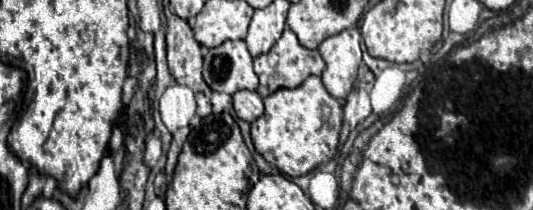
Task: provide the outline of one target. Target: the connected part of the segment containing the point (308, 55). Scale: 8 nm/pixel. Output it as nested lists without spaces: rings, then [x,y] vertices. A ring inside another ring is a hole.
[[[287,27],[283,31],[281,39],[271,47],[269,53],[255,57],[255,73],[259,77],[257,93],[261,97],[267,97],[267,95],[271,95],[271,93],[275,93],[277,89],[283,89],[283,87],[287,87],[287,89],[299,87],[309,75],[321,75],[323,69],[325,69],[323,57],[317,51],[301,47],[299,41],[297,41],[297,35]]]

